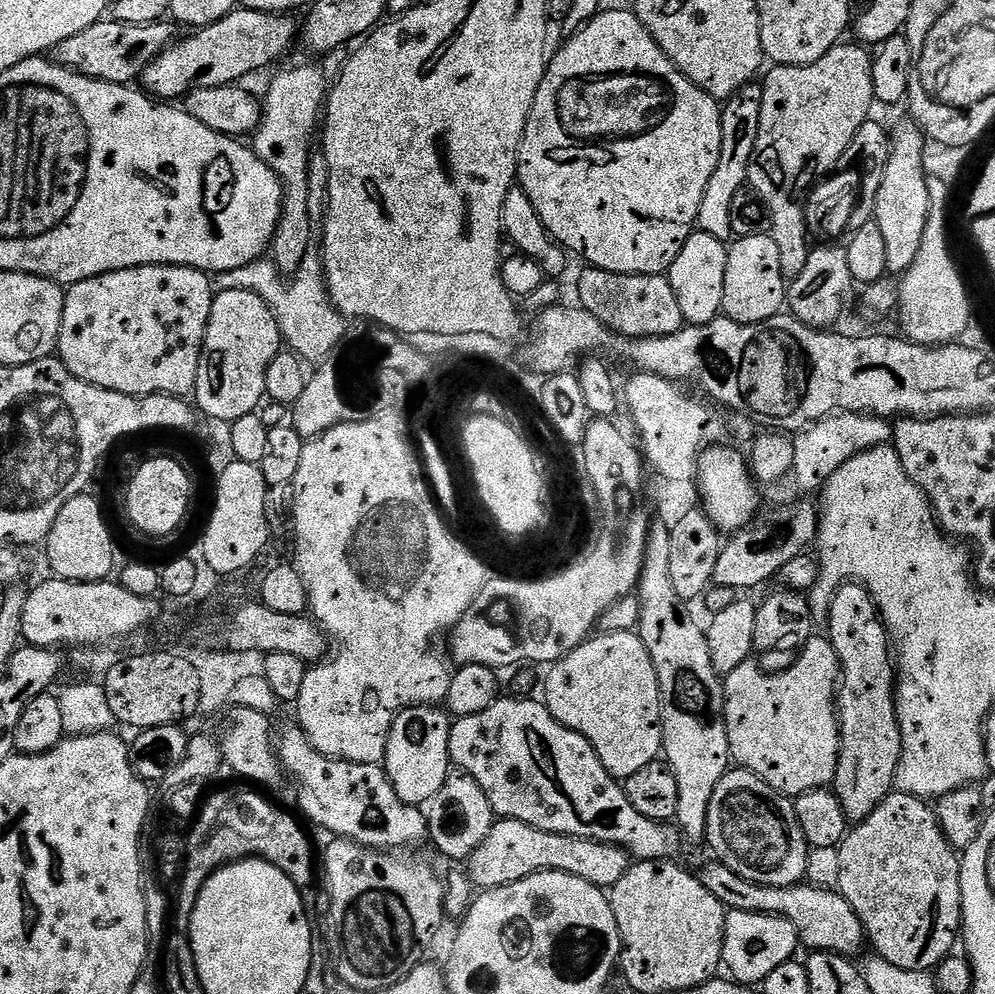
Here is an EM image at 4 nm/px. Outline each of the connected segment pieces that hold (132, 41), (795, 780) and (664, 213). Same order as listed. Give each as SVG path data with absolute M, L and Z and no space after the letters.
M102 18L94 26L74 34L74 38L66 38L66 42L52 49L50 56L55 63L70 69L71 72L95 80L104 80L107 84L131 85L139 81L144 71L173 43L171 27L173 28L173 25L168 22L130 26L118 22L115 18Z
M812 634L800 649L796 660L785 672L764 672L759 663L749 662L738 666L729 676L723 677L724 685L724 721L728 731L728 741L730 742L730 757L736 760L741 769L745 772L753 772L766 786L770 786L774 791L780 792L789 798L795 798L806 794L810 790L828 788L836 779L836 767L838 766L838 754L840 753L840 717L836 715L836 694L840 683L840 663L838 654L834 650L832 643L828 641L827 635Z
M616 8L613 12L601 10L598 15L585 24L578 32L571 33L567 37L569 40L561 46L556 52L556 57L547 61L544 77L538 86L538 94L534 98L534 106L530 110L530 118L526 122L526 130L522 134L522 142L520 143L520 153L518 154L518 162L516 163L516 174L518 177L519 187L524 189L524 192L530 198L530 202L534 202L534 210L538 210L538 218L542 218L542 226L546 226L546 230L552 236L552 239L557 244L563 246L569 253L581 256L593 268L601 268L607 272L617 272L618 274L626 274L627 276L658 276L667 273L668 267L674 262L674 258L678 258L678 254L682 250L682 246L686 246L686 242L692 237L692 233L696 228L696 219L698 218L698 209L702 206L702 194L706 194L706 186L710 183L711 176L714 175L714 170L718 166L718 158L722 154L722 111L721 101L716 100L710 94L706 94L706 90L702 90L694 82L690 82L690 78L683 76L674 66L674 62L668 57L663 50L658 46L658 42L648 32L642 21L638 19L635 11L628 10L623 12L622 9Z

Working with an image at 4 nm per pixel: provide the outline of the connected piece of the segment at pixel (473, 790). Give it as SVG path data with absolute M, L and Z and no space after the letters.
M456 770L446 778L442 790L428 801L426 819L428 836L436 843L437 850L452 860L464 862L474 854L474 850L478 850L478 846L482 846L486 834L490 834L494 813L482 786L478 786L478 782L466 773Z

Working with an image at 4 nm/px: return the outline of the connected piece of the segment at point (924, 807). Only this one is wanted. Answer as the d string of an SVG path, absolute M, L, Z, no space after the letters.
M893 791L878 810L862 823L855 825L839 846L842 874L838 891L850 902L864 927L869 945L876 947L875 955L902 970L931 973L940 963L953 955L961 935L960 861L957 849L944 836L937 813L925 801L904 792Z

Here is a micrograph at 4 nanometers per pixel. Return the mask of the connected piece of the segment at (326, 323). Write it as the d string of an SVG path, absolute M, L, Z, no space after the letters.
M311 250L305 254L300 269L287 280L272 258L261 258L238 270L221 272L219 291L246 290L258 294L276 316L283 343L301 358L323 358L344 339L346 329L341 313L328 295L328 281L324 279L324 261L321 253Z

